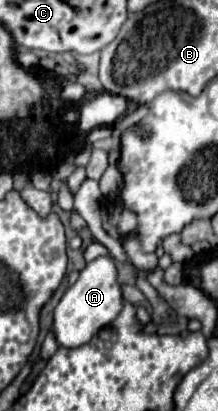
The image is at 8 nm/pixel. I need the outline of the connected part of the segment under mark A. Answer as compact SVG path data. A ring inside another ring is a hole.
M99 256L81 270L77 282L67 288L53 314L55 338L61 346L77 348L81 344L87 344L105 324L113 322L119 316L123 308L123 292L117 278L117 266L109 256Z

